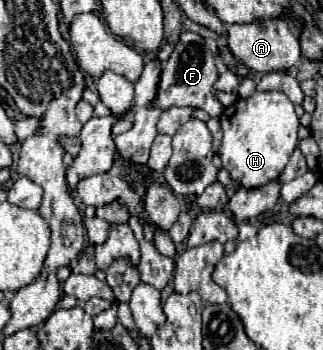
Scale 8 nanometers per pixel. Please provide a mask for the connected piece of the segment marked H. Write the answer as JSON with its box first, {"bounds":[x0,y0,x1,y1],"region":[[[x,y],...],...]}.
{"bounds":[219,90,299,188],"region":[[[269,90],[241,98],[223,110],[219,122],[223,128],[219,158],[231,178],[237,180],[243,188],[259,188],[271,180],[277,180],[281,170],[287,166],[291,152],[297,148],[299,118],[291,100],[283,92]]]}

